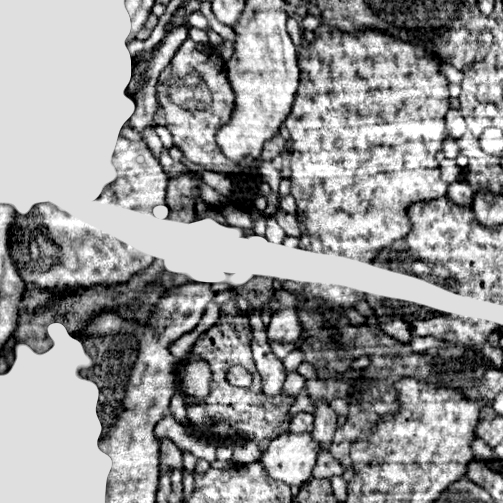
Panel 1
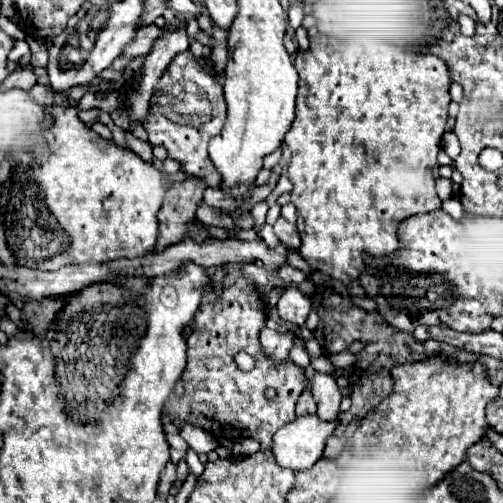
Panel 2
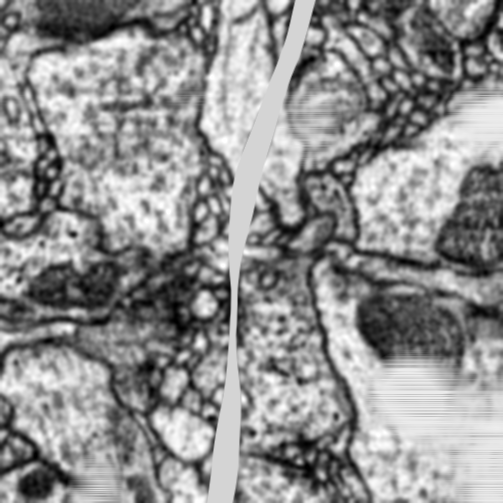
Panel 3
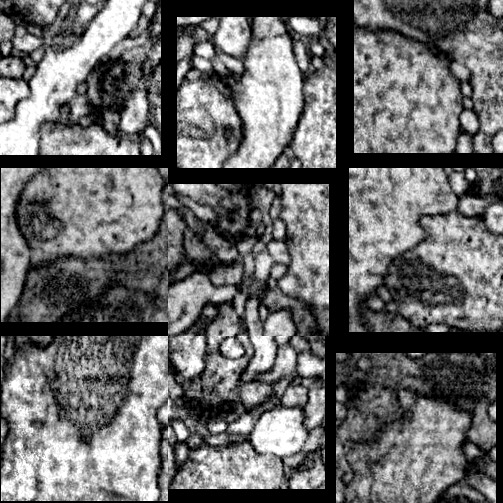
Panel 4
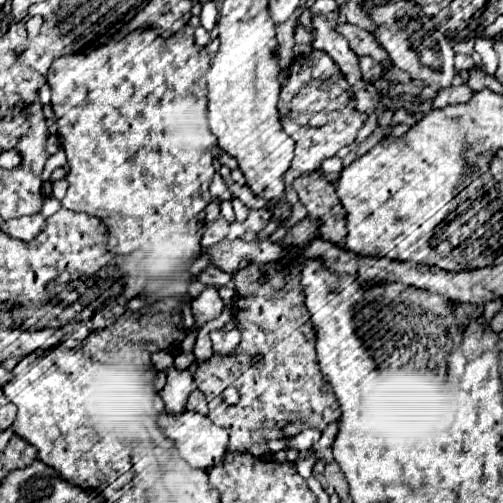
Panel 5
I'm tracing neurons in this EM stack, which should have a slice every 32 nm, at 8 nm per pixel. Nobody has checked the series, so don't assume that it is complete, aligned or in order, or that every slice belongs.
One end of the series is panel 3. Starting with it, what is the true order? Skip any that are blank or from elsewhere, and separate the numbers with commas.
3, 5, 2, 1, 4

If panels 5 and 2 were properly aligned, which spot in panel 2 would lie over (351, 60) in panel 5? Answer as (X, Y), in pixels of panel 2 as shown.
(151, 60)

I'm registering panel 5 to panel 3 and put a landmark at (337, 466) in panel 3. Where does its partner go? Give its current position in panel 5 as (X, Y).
(321, 463)

